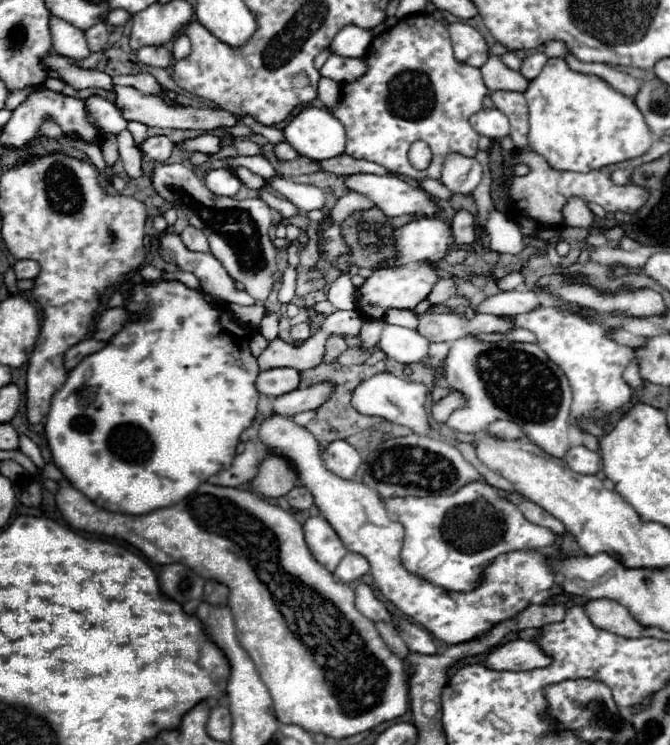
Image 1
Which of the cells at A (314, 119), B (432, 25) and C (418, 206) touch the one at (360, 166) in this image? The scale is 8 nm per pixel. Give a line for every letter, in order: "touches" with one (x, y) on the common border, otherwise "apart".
A: touches (330, 157)
B: touches (368, 160)
C: touches (367, 173)

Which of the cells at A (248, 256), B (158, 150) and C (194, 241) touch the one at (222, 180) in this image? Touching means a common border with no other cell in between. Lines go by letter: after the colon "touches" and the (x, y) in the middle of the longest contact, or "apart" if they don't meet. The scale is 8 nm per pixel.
A: touches (214, 192)
B: apart
C: apart

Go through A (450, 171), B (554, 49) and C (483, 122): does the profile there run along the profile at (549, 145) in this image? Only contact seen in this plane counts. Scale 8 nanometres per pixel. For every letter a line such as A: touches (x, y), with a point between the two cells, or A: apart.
A: apart
B: touches (556, 57)
C: apart

